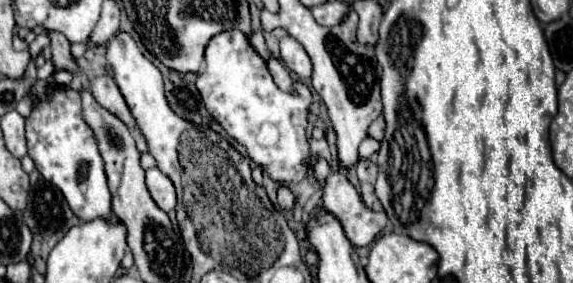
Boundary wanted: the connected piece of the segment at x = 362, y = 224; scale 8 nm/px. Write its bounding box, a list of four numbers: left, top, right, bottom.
[311,158,387,246]

